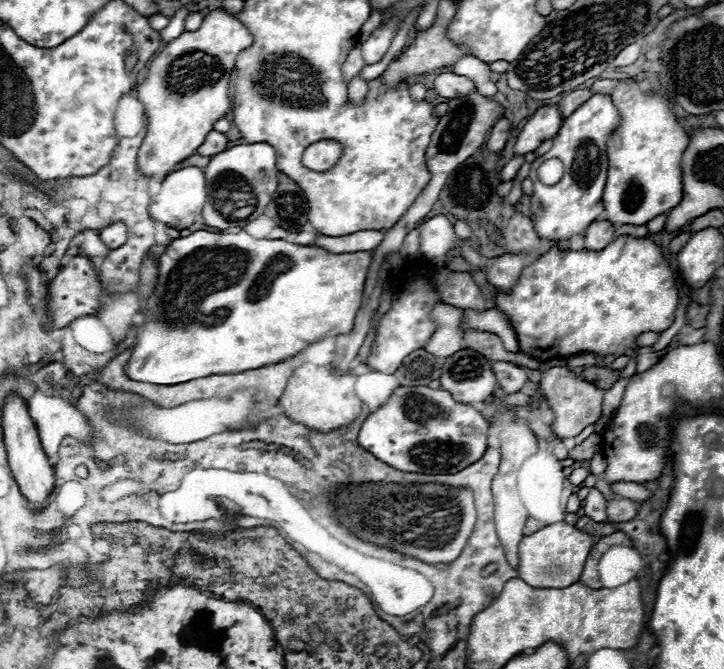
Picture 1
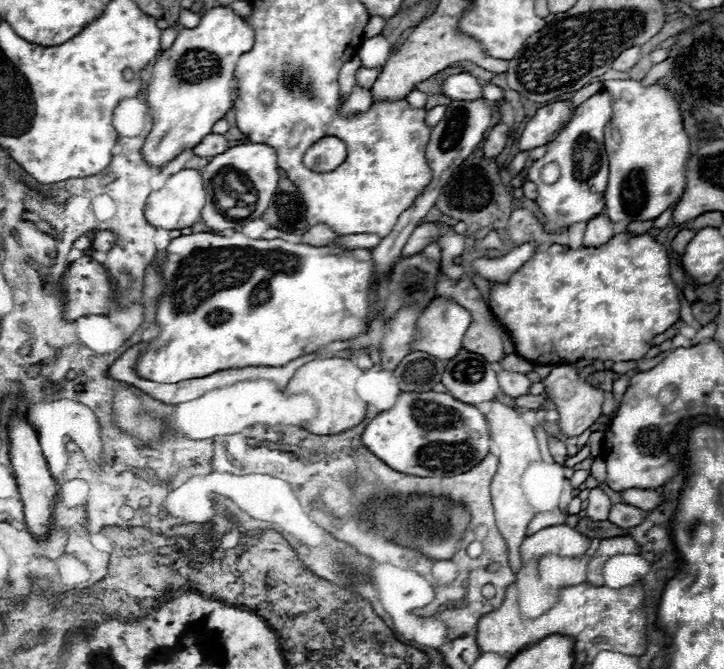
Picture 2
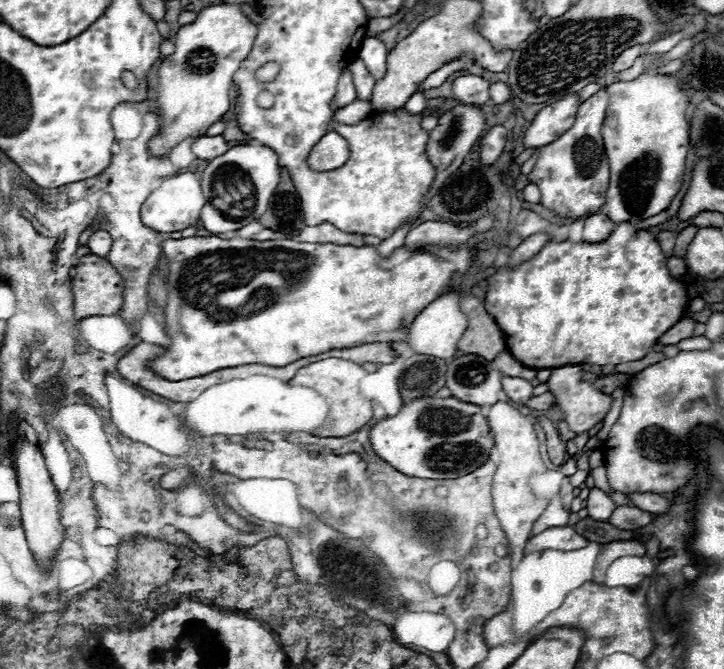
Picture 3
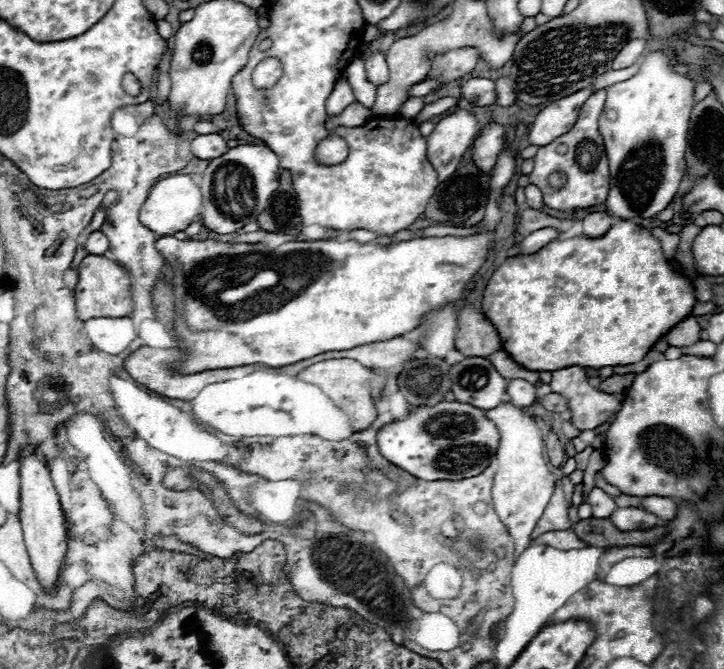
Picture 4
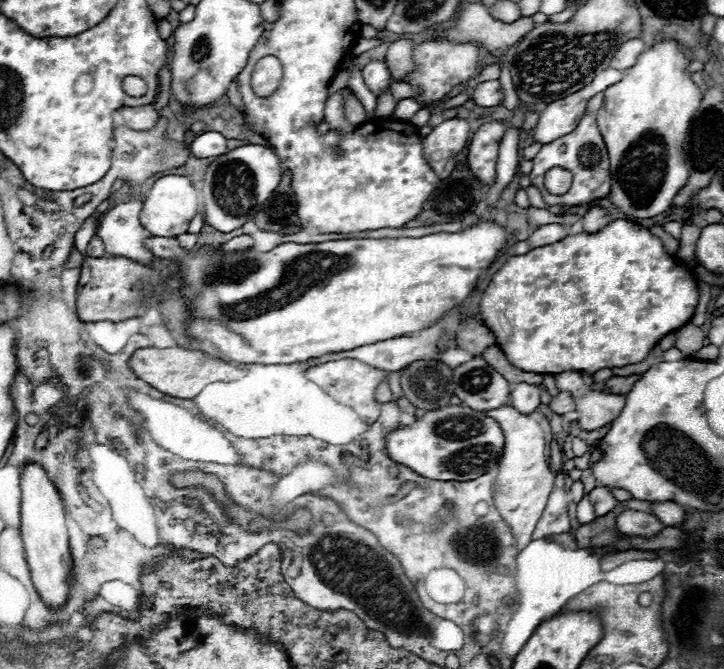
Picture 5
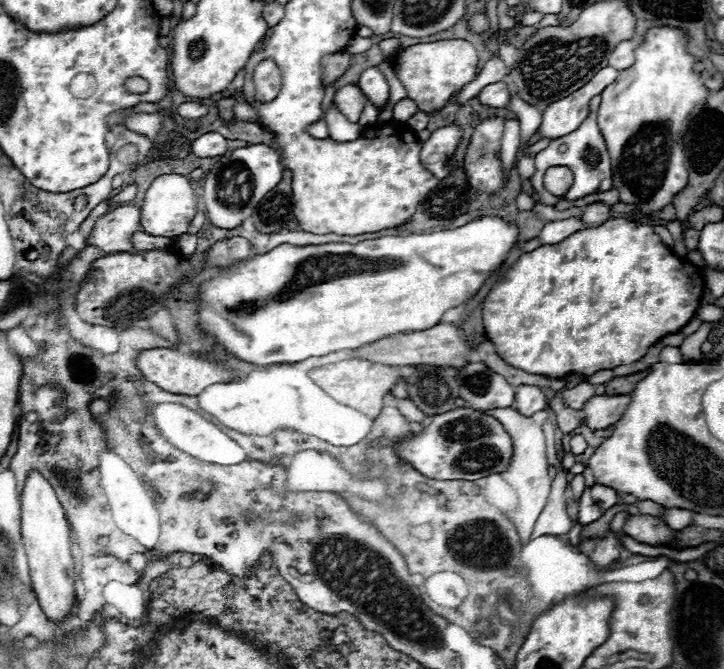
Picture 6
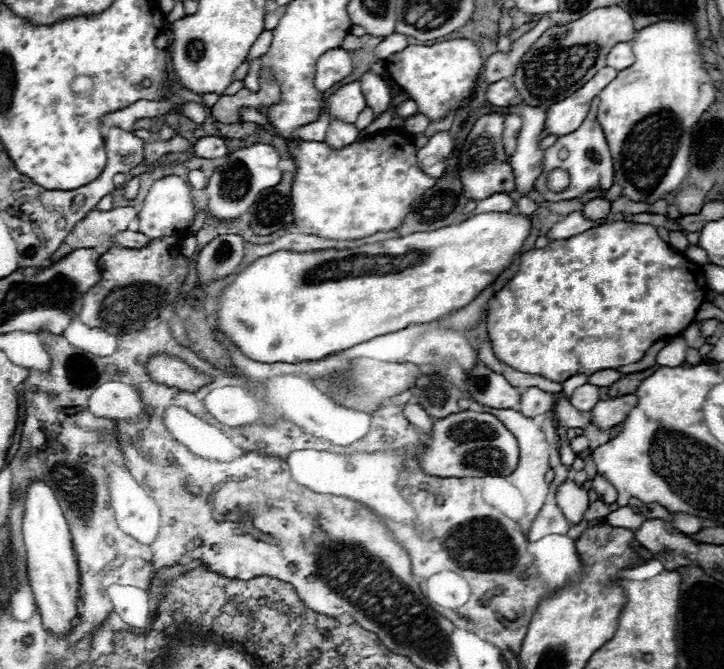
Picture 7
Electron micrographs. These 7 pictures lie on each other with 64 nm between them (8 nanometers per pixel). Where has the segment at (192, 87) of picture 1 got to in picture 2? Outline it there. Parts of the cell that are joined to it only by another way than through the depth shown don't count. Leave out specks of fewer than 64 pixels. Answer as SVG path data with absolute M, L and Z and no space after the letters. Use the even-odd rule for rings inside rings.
M228 6L210 8L204 12L200 24L196 28L182 28L172 44L170 50L164 50L154 64L152 80L148 84L148 90L144 94L148 108L154 118L152 132L146 138L146 144L142 148L142 154L148 164L152 166L164 166L164 162L170 162L180 150L196 146L200 138L208 136L212 126L224 118L224 114L232 108L232 96L230 96L230 80L234 76L236 62L242 54L246 54L254 44L254 30L248 26L248 22L238 16Z

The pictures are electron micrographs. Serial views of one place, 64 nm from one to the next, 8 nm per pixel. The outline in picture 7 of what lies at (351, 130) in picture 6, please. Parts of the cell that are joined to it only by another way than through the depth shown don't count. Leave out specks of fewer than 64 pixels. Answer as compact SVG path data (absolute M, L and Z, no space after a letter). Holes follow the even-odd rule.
M332 120L332 122L330 122L330 128L328 128L328 132L326 132L324 142L326 142L330 148L338 150L338 148L344 148L344 146L356 142L358 134L360 134L360 132L358 132L352 124L346 124L346 122L340 122L340 120Z

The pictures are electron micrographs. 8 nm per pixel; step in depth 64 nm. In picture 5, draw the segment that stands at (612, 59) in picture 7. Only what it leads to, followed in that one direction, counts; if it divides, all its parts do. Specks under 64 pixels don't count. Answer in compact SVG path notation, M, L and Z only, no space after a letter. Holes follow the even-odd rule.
M632 38L632 40L624 42L616 50L610 66L618 68L618 70L626 70L628 66L634 66L636 64L636 54L640 54L640 50L644 50L644 42L640 38Z

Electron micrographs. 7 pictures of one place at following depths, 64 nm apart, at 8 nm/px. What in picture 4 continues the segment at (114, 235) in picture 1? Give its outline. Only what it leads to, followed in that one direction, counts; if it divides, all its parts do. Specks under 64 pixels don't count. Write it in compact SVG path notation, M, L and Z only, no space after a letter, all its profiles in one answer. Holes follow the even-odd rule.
M92 232L86 246L88 246L88 254L106 254L108 252L108 240L102 232Z

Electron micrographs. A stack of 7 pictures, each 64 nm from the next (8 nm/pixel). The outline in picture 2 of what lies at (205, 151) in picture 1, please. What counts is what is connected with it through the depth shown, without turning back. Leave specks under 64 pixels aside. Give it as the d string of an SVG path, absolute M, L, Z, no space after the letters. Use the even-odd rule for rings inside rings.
M208 134L202 142L198 142L192 148L192 152L196 156L202 156L202 158L214 158L216 154L222 154L224 150L228 150L228 142L220 134Z

